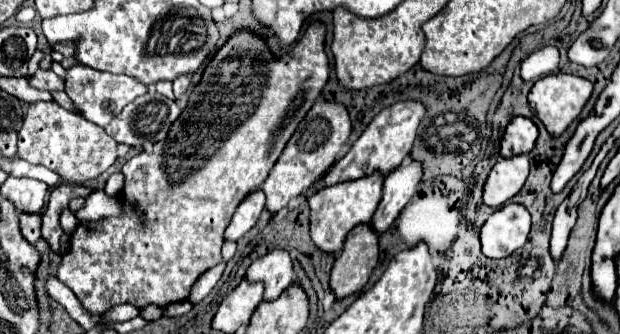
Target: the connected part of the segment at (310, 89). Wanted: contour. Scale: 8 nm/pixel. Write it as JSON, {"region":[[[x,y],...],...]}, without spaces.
{"region":[[[313,22],[305,34],[297,40],[297,44],[283,56],[283,58],[275,58],[265,40],[257,38],[253,32],[237,32],[233,38],[229,38],[229,42],[215,54],[215,58],[207,64],[207,68],[203,70],[201,82],[193,88],[191,96],[189,96],[189,104],[187,108],[181,112],[181,116],[177,118],[177,122],[171,126],[171,130],[167,132],[167,136],[153,146],[153,152],[141,152],[139,156],[133,156],[131,160],[125,162],[123,166],[123,176],[125,176],[125,186],[119,194],[119,198],[123,200],[123,214],[121,216],[105,216],[97,222],[79,222],[77,228],[73,230],[73,234],[69,236],[69,250],[61,256],[61,264],[57,268],[57,278],[69,286],[73,290],[73,294],[79,298],[79,302],[91,312],[91,314],[105,314],[109,308],[113,308],[115,304],[133,304],[135,308],[143,308],[147,304],[155,304],[159,308],[165,308],[167,304],[173,302],[183,302],[189,298],[189,292],[193,288],[193,284],[197,282],[197,278],[207,272],[209,268],[217,266],[223,262],[221,256],[221,246],[223,246],[223,232],[231,222],[231,216],[235,212],[235,208],[241,204],[243,198],[247,198],[251,192],[259,190],[261,184],[265,182],[265,178],[269,176],[271,168],[275,166],[277,158],[281,156],[287,140],[291,138],[291,134],[295,132],[295,128],[299,126],[299,122],[305,118],[305,114],[309,112],[309,108],[313,106],[313,102],[317,100],[317,96],[321,94],[323,86],[329,80],[329,62],[327,62],[327,54],[325,54],[325,26],[321,22]]]}

